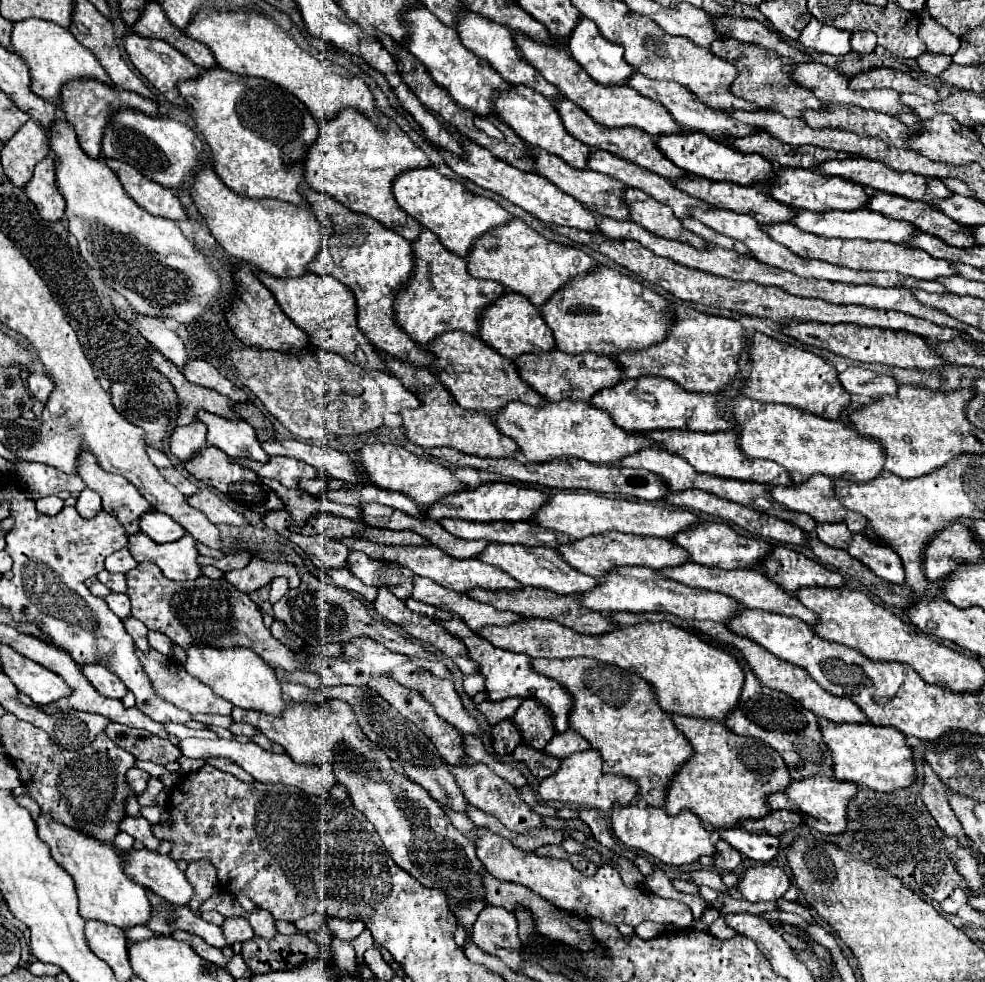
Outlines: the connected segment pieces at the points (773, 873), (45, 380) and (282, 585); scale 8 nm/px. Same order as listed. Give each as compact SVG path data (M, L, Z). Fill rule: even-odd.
M758 865L744 871L738 889L748 901L778 901L790 887L790 879L782 867Z
M30 373L30 385L32 385L32 397L38 399L40 403L46 403L54 389L52 379L42 373Z
M276 577L272 581L272 589L270 589L270 603L280 601L288 591L288 579L286 577Z

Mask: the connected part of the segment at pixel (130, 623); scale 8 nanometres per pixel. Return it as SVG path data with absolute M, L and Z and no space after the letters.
M128 617L128 619L124 619L124 627L126 627L126 631L130 633L130 637L134 639L136 647L138 647L142 653L148 653L148 651L150 651L150 645L148 645L148 629L146 629L146 625L140 623L140 621L134 619L134 617Z

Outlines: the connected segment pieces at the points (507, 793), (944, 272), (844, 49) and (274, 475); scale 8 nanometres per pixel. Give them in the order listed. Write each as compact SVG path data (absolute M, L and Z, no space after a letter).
M472 761L472 765L468 767L452 767L450 765L450 771L454 773L460 789L464 791L464 797L468 799L468 803L472 803L474 807L478 807L480 811L488 813L488 815L494 815L502 825L506 825L508 829L512 829L514 833L528 833L528 829L534 829L534 827L544 827L542 823L542 815L532 811L518 795L516 787L512 787L508 781L500 779L490 767L482 765L482 763L476 763Z
M792 223L786 225L764 225L762 227L774 241L786 245L800 257L810 257L810 259L820 259L832 265L848 267L848 269L862 269L862 271L896 271L906 277L916 277L916 279L926 279L934 281L938 277L950 277L958 275L958 271L952 267L950 261L944 259L934 259L932 255L924 253L924 249L916 249L910 245L892 245L888 241L860 241L860 239L826 239L820 235L804 233L802 229L796 229Z
M814 17L810 23L804 27L798 39L806 49L814 49L820 53L830 53L830 55L844 55L850 51L850 33L822 25Z
M270 457L268 463L258 463L252 459L238 459L238 465L252 469L258 477L268 477L280 481L284 487L298 487L300 479L312 479L312 477L322 477L312 469L312 465L306 465L302 461L290 459L290 457Z

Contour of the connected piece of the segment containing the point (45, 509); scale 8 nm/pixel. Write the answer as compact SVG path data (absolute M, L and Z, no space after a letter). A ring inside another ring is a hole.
M44 497L44 499L36 501L36 509L42 515L52 515L54 517L56 513L60 513L62 507L64 507L64 501L60 497Z

